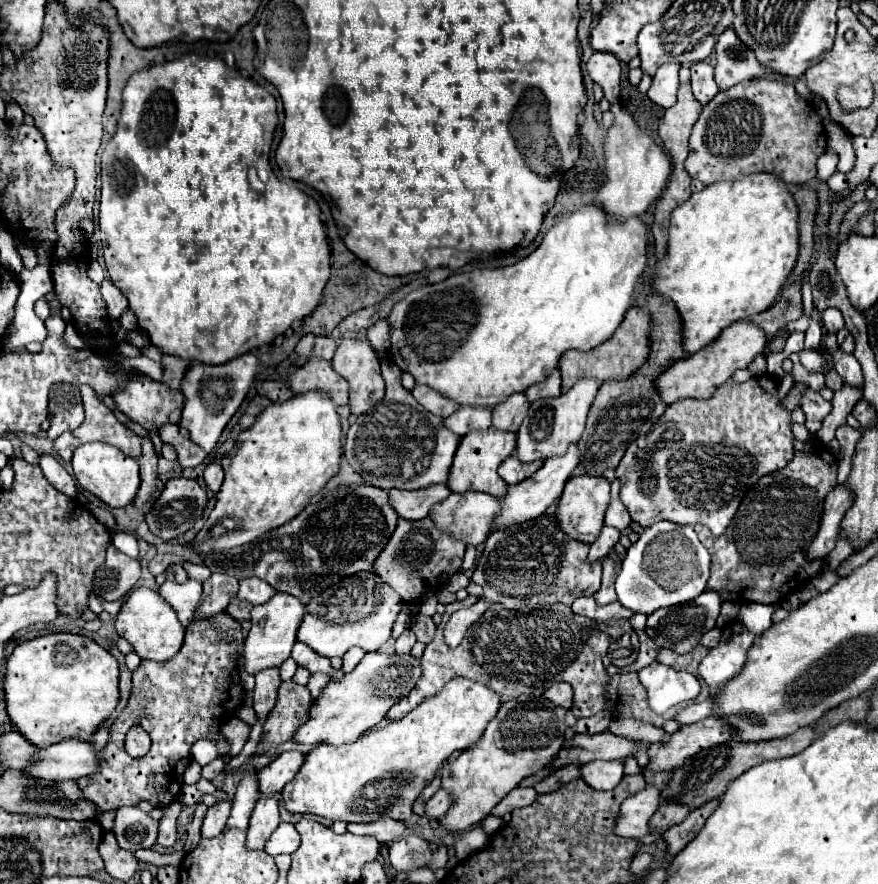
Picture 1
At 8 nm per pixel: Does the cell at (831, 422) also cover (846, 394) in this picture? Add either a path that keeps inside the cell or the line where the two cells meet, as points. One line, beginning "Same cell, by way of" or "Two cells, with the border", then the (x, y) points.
Same cell, by way of (842, 402)

